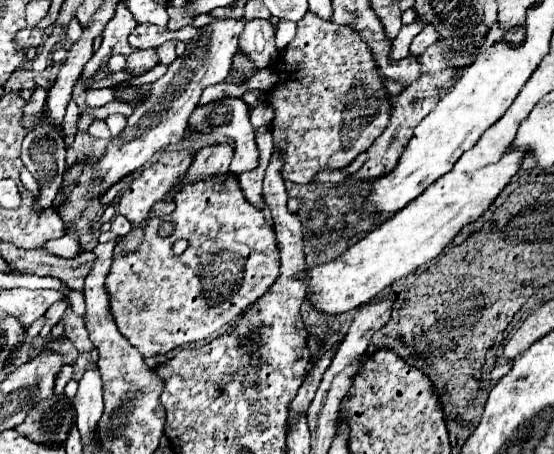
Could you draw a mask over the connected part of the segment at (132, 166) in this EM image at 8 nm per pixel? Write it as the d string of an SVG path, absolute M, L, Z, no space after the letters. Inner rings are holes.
M226 17L226 19L212 19L212 23L208 23L208 25L204 25L204 27L198 27L196 37L186 43L184 55L182 55L182 57L176 57L176 59L170 63L166 75L160 77L158 81L154 81L154 83L150 85L148 93L140 99L140 103L136 105L134 113L128 117L126 129L124 129L118 137L112 137L112 139L110 139L108 149L106 149L104 157L100 159L100 163L96 165L96 169L80 175L78 185L76 185L74 191L70 193L66 205L60 209L60 215L64 217L66 223L78 221L80 215L82 215L82 211L86 209L86 205L90 203L92 197L104 193L108 187L112 187L112 185L114 185L116 181L120 181L124 175L128 175L128 173L140 169L142 165L146 165L146 163L154 157L154 153L178 149L178 143L182 141L184 129L186 129L186 123L188 123L188 117L192 115L192 111L194 111L196 105L198 105L200 93L202 93L206 87L216 85L216 83L222 83L222 81L228 77L228 73L230 73L230 59L232 59L232 55L238 51L238 39L240 39L240 35L242 35L242 31L244 31L244 25L246 25L246 19L244 19L244 17L240 17L240 19L228 19L228 17Z

